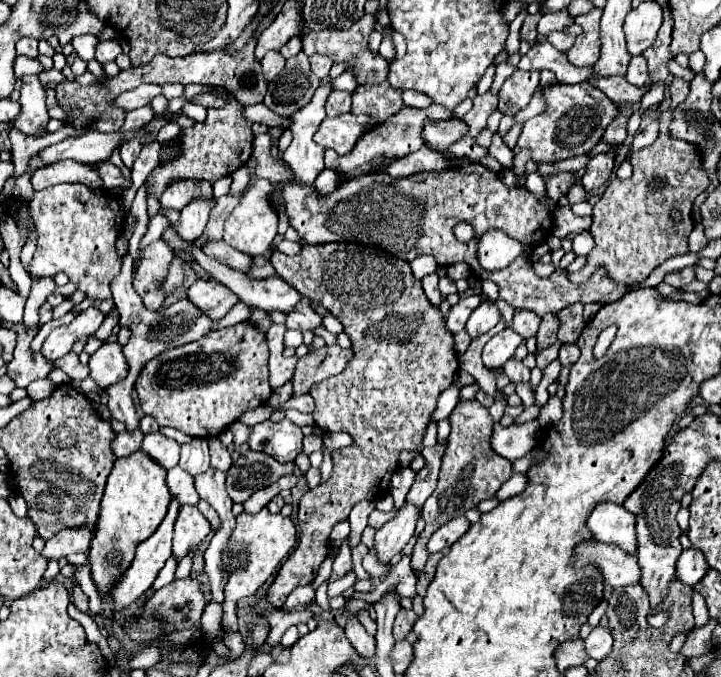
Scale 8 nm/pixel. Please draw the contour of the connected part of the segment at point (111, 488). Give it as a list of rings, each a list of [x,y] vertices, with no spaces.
[[[135,451],[115,461],[115,467],[105,485],[97,531],[89,549],[91,575],[99,593],[107,595],[111,591],[119,575],[123,575],[125,569],[131,565],[137,545],[153,535],[155,529],[161,525],[171,503],[171,493],[167,489],[165,477],[167,469],[161,469],[157,461],[149,461],[149,457],[145,457],[145,453],[141,451]]]

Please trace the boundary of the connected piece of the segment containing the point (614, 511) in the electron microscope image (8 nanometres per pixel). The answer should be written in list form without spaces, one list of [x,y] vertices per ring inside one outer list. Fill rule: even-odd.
[[[617,503],[597,505],[587,521],[587,529],[593,533],[597,541],[617,545],[631,555],[635,555],[637,551],[635,517],[623,505]]]

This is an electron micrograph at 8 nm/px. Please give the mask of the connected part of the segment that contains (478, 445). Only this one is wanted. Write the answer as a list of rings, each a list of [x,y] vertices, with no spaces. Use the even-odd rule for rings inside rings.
[[[463,399],[449,415],[451,421],[451,435],[445,447],[445,457],[441,463],[441,473],[437,487],[433,495],[425,501],[421,515],[425,519],[425,529],[417,539],[417,545],[413,549],[411,567],[415,573],[421,573],[421,569],[427,563],[427,541],[429,537],[447,521],[453,517],[465,515],[465,511],[477,507],[485,499],[493,499],[501,485],[513,475],[513,463],[503,459],[491,449],[491,433],[493,433],[493,421],[489,411],[477,401],[477,399]]]

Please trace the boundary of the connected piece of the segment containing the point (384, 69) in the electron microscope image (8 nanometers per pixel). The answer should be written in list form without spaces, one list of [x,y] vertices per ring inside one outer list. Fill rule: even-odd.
[[[365,13],[361,17],[361,21],[357,21],[357,25],[353,25],[353,29],[347,29],[347,31],[309,31],[305,37],[303,37],[303,51],[307,55],[325,55],[337,63],[347,63],[347,71],[355,75],[357,83],[359,85],[379,85],[387,79],[387,73],[389,73],[389,63],[379,55],[379,53],[373,53],[369,49],[369,35],[373,31],[377,23],[377,15],[370,15]]]

